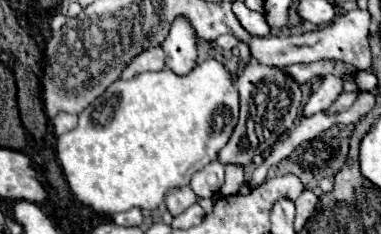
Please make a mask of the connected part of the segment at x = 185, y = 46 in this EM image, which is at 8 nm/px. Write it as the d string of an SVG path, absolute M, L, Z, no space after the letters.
M186 19L174 21L162 49L166 53L166 67L176 75L188 75L196 67L196 35Z

